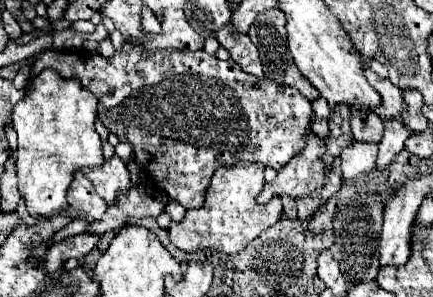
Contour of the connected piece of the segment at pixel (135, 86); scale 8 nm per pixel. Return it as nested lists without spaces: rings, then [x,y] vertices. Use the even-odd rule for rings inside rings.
[[[124,41],[122,49],[112,57],[102,57],[100,53],[80,55],[46,51],[38,55],[32,67],[32,77],[46,67],[58,71],[66,79],[80,79],[82,85],[98,97],[100,121],[110,133],[118,135],[120,141],[132,145],[136,163],[150,173],[156,189],[182,203],[184,209],[198,209],[204,205],[206,189],[216,167],[238,161],[256,161],[280,169],[302,149],[304,135],[310,131],[312,105],[302,93],[298,93],[298,89],[266,77],[252,77],[232,59],[220,61],[206,51],[146,51],[136,41]]]

